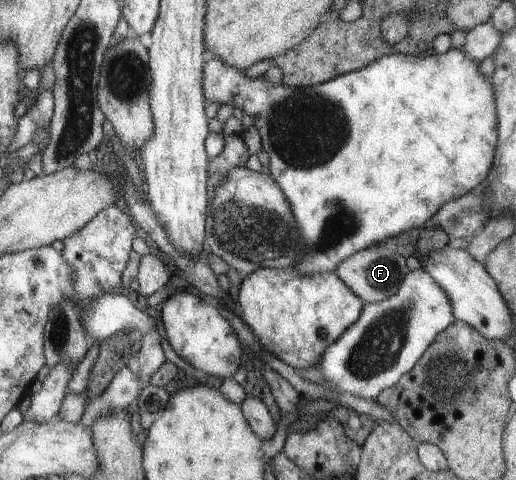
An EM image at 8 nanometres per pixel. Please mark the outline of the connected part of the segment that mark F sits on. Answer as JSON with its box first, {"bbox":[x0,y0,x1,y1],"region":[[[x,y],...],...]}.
{"bbox":[333,244,409,304],"region":[[[381,244],[375,247],[354,252],[353,255],[346,256],[333,272],[337,274],[339,280],[342,280],[351,292],[358,296],[363,304],[374,303],[388,296],[394,295],[398,291],[403,278],[409,272],[405,265],[405,259],[396,250],[396,247],[389,244]]]}

